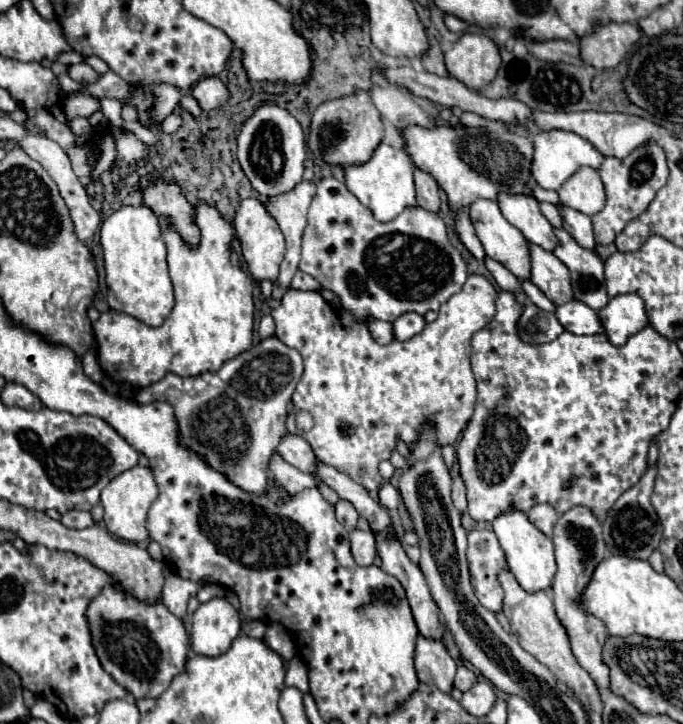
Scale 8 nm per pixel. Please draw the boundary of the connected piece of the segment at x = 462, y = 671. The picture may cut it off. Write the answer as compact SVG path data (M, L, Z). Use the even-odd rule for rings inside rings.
M459 666L457 668L457 674L455 674L455 684L453 686L457 690L461 690L461 692L467 692L467 690L473 688L473 684L477 684L477 676L469 668Z

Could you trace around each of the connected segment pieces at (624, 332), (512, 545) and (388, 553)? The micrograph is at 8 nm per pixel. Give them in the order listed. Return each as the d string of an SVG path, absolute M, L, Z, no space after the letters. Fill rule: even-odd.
M623 294L611 298L609 304L597 312L597 316L605 326L607 338L615 346L623 346L633 334L649 326L645 304L641 302L641 298L637 298L637 294Z
M511 510L509 514L503 514L493 522L493 532L497 534L497 540L501 548L507 554L507 566L515 580L521 584L523 590L527 592L541 592L549 590L553 576L557 572L555 566L555 556L553 556L553 542L545 534L541 534L529 520L525 512Z
M377 536L377 548L379 548L379 556L381 556L381 560L383 560L383 566L381 566L381 568L383 568L387 574L395 576L395 578L403 584L419 632L421 632L425 638L429 638L429 640L443 640L445 626L443 626L443 622L441 622L441 618L439 618L439 608L437 608L437 604L435 604L435 600L433 600L433 596L431 596L431 590L429 590L429 586L427 586L427 582L425 582L425 576L423 576L423 572L419 570L419 566L409 560L409 556L405 554L405 550L403 550L403 546L401 546L399 542L393 542L393 540L385 538L385 536Z

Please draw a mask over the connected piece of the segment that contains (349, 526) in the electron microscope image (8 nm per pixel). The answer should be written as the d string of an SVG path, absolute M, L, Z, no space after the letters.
M341 500L341 502L335 506L335 512L337 512L337 520L345 526L345 530L347 530L347 532L355 530L359 514L357 514L357 510L353 510L353 506L351 506L349 502Z

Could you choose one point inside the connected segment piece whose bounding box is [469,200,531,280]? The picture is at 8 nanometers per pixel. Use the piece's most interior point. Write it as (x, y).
(502, 242)

